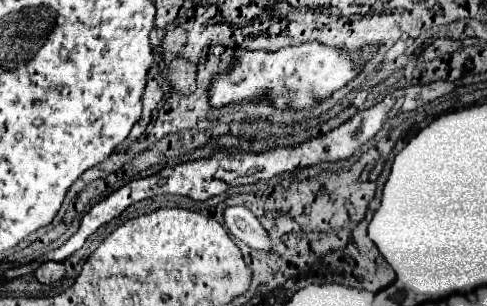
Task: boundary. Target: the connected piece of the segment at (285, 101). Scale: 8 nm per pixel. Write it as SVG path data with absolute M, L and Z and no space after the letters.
M307 42L293 48L281 48L277 52L239 52L237 64L233 70L225 76L219 76L211 84L211 104L213 106L225 106L229 102L237 100L253 100L267 96L267 100L279 108L311 108L319 100L331 96L337 88L343 88L349 80L357 76L357 64L371 58L375 52L375 46L367 46L353 54L353 60L349 54L327 48L319 42Z

